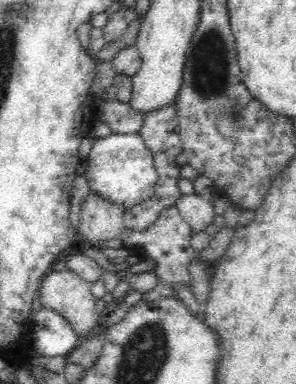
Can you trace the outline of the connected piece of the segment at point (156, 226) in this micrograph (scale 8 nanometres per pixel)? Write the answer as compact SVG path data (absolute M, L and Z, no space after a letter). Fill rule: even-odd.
M167 207L161 211L159 218L149 227L143 227L142 231L133 231L130 227L123 227L119 239L123 241L123 248L132 253L133 260L137 263L145 259L144 266L154 270L158 277L158 284L148 291L146 296L151 299L159 297L176 297L173 293L173 285L191 284L188 265L199 258L199 253L191 246L190 240L194 235L191 226L183 220L179 211L174 207Z

